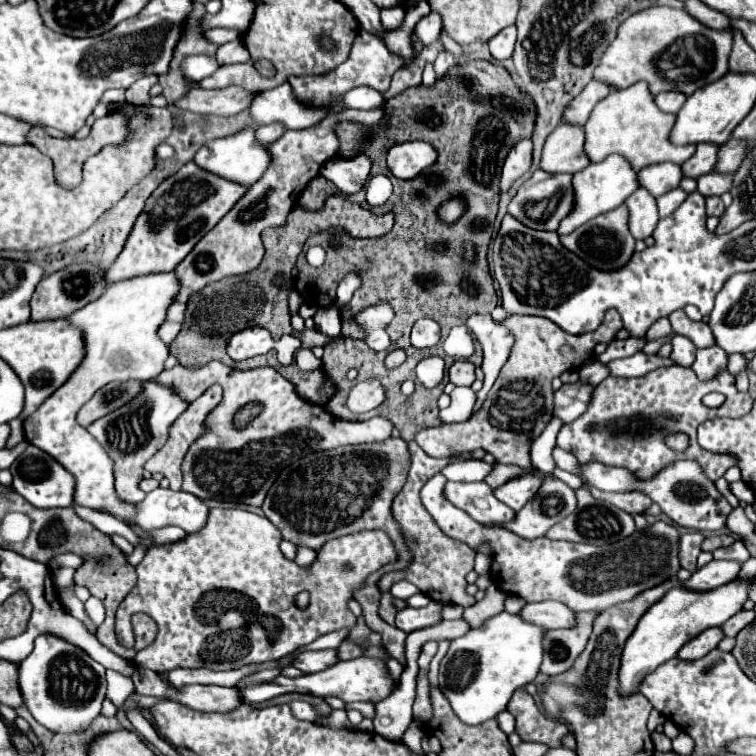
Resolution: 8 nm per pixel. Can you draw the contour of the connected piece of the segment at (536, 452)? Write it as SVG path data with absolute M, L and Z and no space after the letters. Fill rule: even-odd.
M553 418L547 424L547 428L543 430L543 434L531 442L531 464L541 472L553 472L553 468L555 468L551 452L555 448L555 436L557 436L559 428L561 428L561 424L557 422L557 418Z

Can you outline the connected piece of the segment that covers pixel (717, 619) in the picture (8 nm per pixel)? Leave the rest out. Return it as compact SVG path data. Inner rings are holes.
M753 578L733 580L727 586L721 586L717 590L709 590L709 592L691 592L681 584L671 588L659 602L655 602L641 616L633 634L625 642L625 648L621 654L621 666L619 666L619 694L623 698L635 694L639 690L643 678L647 674L651 674L663 662L675 658L679 648L685 642L689 642L691 638L695 638L697 634L701 634L707 628L721 626L721 622L725 622L733 614L737 614L737 610L741 610L743 602L747 600L747 588L749 588L751 580Z

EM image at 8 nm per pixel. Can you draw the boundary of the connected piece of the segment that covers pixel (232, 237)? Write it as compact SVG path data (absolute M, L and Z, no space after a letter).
M345 110L341 114L329 114L319 124L305 130L287 130L279 140L269 144L271 164L265 174L239 198L239 202L229 210L219 224L209 230L201 242L187 254L187 258L175 268L175 276L179 280L179 294L175 302L187 302L191 294L199 292L211 282L219 282L227 276L245 274L259 266L265 254L261 232L265 228L281 228L287 222L289 212L295 206L295 200L301 196L301 190L319 176L321 166L339 156L339 140L335 128L339 122L359 122L365 128L373 128L381 120L383 112L379 110Z

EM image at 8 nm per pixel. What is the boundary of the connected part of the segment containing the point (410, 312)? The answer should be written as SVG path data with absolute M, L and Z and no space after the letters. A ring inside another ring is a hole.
M461 64L451 68L443 82L447 84L449 94L459 98L433 98L433 86L407 88L403 94L387 102L391 128L379 130L377 124L369 132L365 150L375 160L375 170L379 168L379 160L387 158L387 150L401 142L425 140L439 154L437 162L425 168L417 178L391 180L393 194L383 206L369 206L365 200L365 190L349 198L351 202L367 210L375 210L377 214L381 214L381 210L395 212L393 230L381 238L365 240L349 238L347 234L315 234L305 242L303 252L297 258L299 274L295 278L295 288L301 292L307 304L333 304L335 290L343 276L357 270L361 274L361 290L369 290L369 294L377 294L377 298L385 298L395 310L401 310L393 322L391 348L401 346L407 350L407 360L403 366L417 366L417 348L411 344L409 334L419 318L431 318L441 326L441 342L435 348L419 350L419 360L425 356L443 356L449 368L453 358L449 360L441 348L449 330L453 326L465 324L471 314L489 314L497 306L497 294L485 254L493 236L493 222L499 204L501 166L507 152L519 142L519 138L531 136L535 122L535 106L531 98L521 96L509 72L499 64ZM431 178L435 180L435 186ZM457 196L465 196L469 210L455 224L447 226L441 222L437 210ZM465 242L471 242L477 252L473 262L463 260ZM315 244L327 248L327 260L319 268L309 266L305 260L307 248Z

